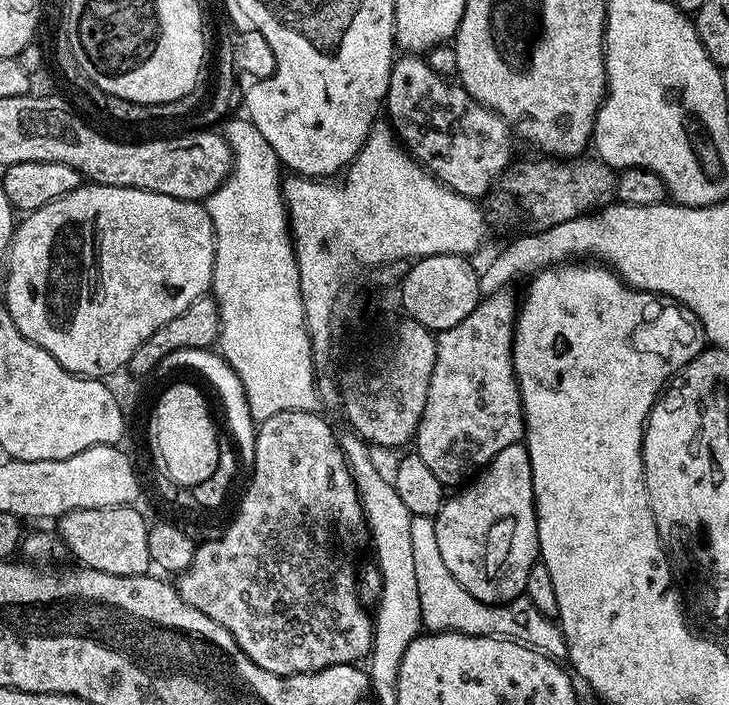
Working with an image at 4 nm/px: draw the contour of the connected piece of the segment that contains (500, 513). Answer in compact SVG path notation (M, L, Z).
M520 442L506 446L506 450L499 452L486 466L486 470L453 492L456 493L453 496L451 493L445 499L440 513L434 518L438 534L438 554L442 554L446 570L450 570L450 574L454 574L460 585L474 594L474 598L487 604L504 604L507 600L523 596L526 578L530 578L530 570L540 560L536 499L527 448Z

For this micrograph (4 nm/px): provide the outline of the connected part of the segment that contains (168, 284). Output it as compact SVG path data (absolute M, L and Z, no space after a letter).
M95 182L81 183L70 194L57 200L51 200L46 206L35 208L17 223L12 233L12 245L8 248L8 286L2 296L3 303L8 306L8 313L14 326L30 342L42 346L46 354L55 358L67 372L75 376L89 378L108 378L111 372L123 369L128 359L158 330L158 326L170 322L170 318L178 318L186 306L190 306L199 296L205 295L212 287L212 271L214 270L214 254L216 253L216 235L208 217L208 209L203 203L182 198L170 198L170 194L154 194L141 188L123 188Z

